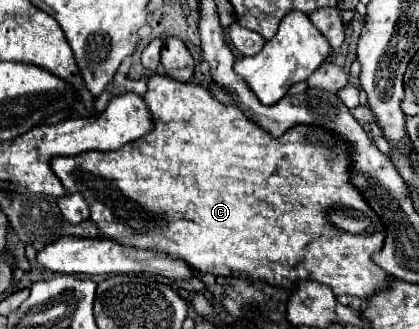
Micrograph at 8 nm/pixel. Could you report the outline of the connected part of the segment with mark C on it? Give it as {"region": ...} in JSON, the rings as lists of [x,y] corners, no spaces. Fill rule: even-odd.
{"region":[[[167,75],[147,77],[147,91],[143,93],[143,101],[145,101],[145,105],[151,113],[151,119],[153,119],[153,131],[151,133],[139,137],[135,143],[123,145],[117,151],[85,151],[85,153],[73,155],[73,157],[53,157],[51,159],[53,173],[59,177],[59,181],[63,183],[63,187],[67,191],[81,191],[81,195],[89,203],[91,221],[95,221],[97,229],[107,239],[115,239],[117,243],[123,243],[129,247],[133,245],[139,249],[151,247],[155,251],[167,251],[169,255],[185,259],[195,271],[201,271],[201,273],[213,273],[213,275],[227,275],[227,273],[229,275],[243,275],[245,273],[251,279],[261,279],[261,281],[265,281],[269,285],[277,285],[277,287],[291,287],[299,279],[315,279],[315,281],[331,287],[331,291],[335,295],[357,295],[361,299],[387,287],[389,275],[383,273],[381,267],[377,267],[371,261],[371,255],[377,253],[379,247],[383,245],[383,225],[379,223],[379,217],[371,211],[371,207],[367,207],[367,203],[363,201],[359,191],[355,191],[355,187],[351,187],[347,183],[351,159],[349,159],[349,151],[347,151],[345,143],[339,141],[337,135],[331,135],[329,131],[323,131],[319,127],[297,125],[281,137],[271,137],[257,123],[249,121],[237,107],[223,105],[223,103],[215,101],[203,85],[179,83]],[[333,209],[347,209],[351,213],[349,217],[355,217],[357,221],[361,219],[361,223],[367,223],[367,231],[351,233],[351,231],[341,229],[339,225],[335,225],[331,221]]]}

